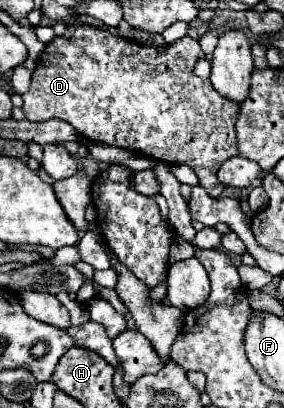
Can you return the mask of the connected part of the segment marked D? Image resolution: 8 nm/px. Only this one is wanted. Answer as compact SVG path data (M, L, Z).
M70 24L64 36L56 36L46 44L32 74L30 90L22 96L22 110L30 122L60 118L70 122L78 134L94 142L140 152L166 164L186 164L196 172L200 186L212 198L218 198L224 192L224 186L216 176L218 168L224 160L238 154L234 132L238 104L220 96L208 80L200 80L194 74L198 56L200 44L188 34L174 44L156 48L142 46L136 40L114 36L108 30L88 24Z

